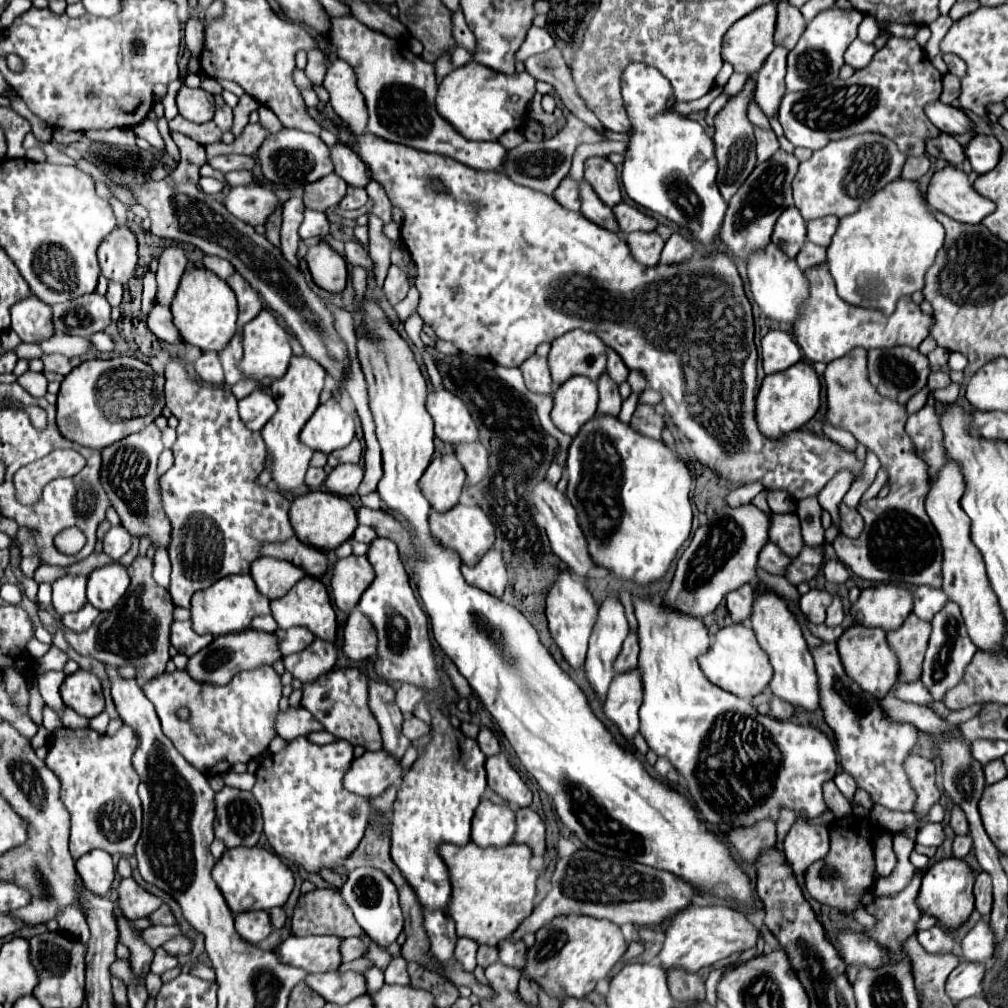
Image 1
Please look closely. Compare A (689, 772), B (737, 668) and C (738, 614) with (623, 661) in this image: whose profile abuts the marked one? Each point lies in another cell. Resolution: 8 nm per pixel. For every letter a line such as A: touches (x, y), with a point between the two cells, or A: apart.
A: touches (639, 649)
B: apart
C: apart

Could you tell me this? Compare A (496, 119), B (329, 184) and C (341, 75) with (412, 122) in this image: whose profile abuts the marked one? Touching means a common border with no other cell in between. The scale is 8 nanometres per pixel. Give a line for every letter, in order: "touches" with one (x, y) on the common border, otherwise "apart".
A: touches (452, 124)
B: apart
C: touches (357, 86)

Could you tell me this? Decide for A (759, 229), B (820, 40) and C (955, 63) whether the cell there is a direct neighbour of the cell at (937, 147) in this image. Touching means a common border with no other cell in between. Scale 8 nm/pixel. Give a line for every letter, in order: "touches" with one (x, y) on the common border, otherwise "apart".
A: apart
B: apart
C: apart

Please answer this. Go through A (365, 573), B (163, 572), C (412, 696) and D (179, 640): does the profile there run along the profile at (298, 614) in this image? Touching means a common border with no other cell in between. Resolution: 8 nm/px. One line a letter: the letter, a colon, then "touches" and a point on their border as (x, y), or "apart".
A: touches (332, 600)
B: apart
C: apart
D: apart

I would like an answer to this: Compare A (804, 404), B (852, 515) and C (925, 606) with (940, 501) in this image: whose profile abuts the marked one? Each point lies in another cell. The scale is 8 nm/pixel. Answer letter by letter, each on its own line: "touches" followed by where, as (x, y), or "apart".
A: apart
B: apart
C: touches (945, 593)

